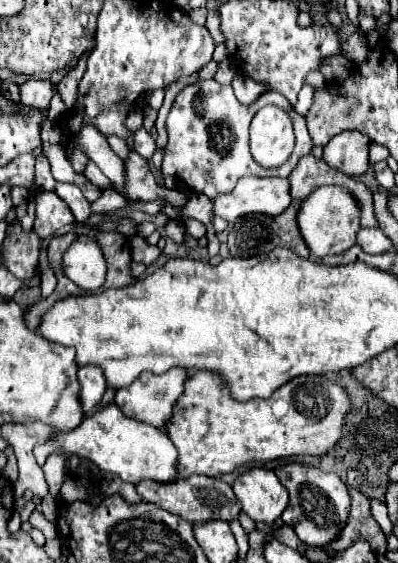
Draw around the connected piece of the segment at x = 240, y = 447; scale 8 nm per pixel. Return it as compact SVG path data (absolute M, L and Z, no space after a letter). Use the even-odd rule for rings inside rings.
M198 370L188 378L186 390L178 406L174 406L174 418L170 426L166 426L166 434L180 454L180 478L192 474L222 476L250 462L272 462L290 456L324 456L332 452L342 438L342 426L350 410L346 390L328 376L298 376L268 400L254 398L238 402L230 396L216 372ZM276 400L286 400L290 404L282 418L272 410Z

